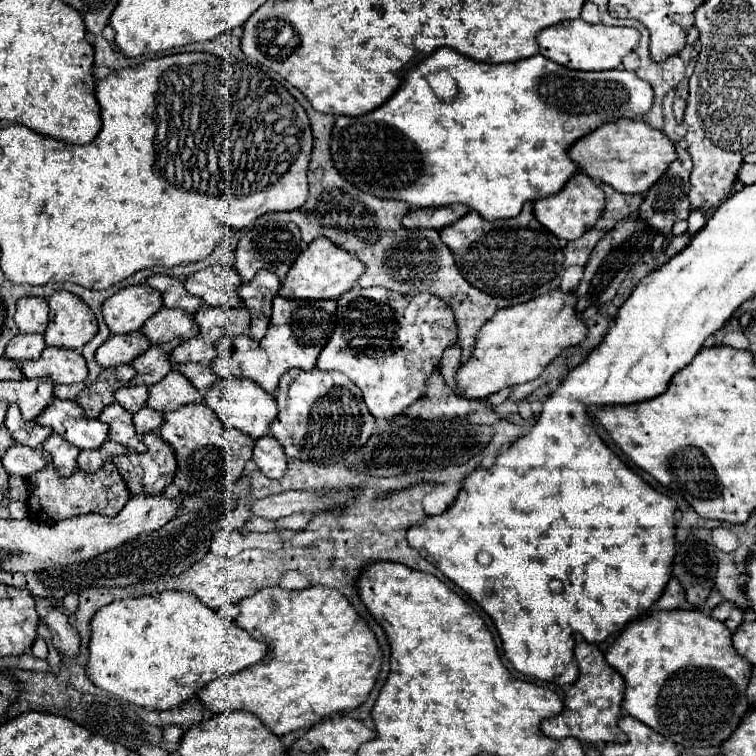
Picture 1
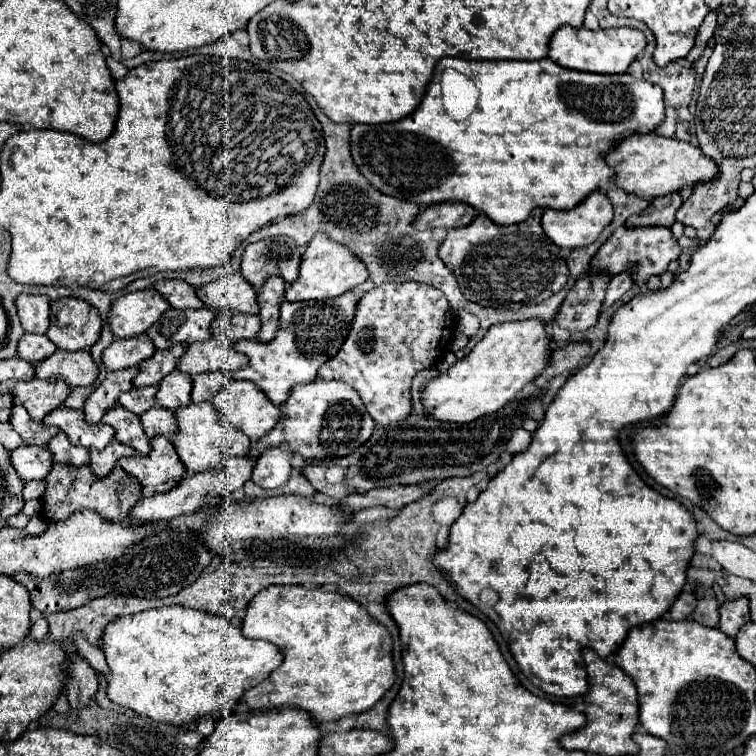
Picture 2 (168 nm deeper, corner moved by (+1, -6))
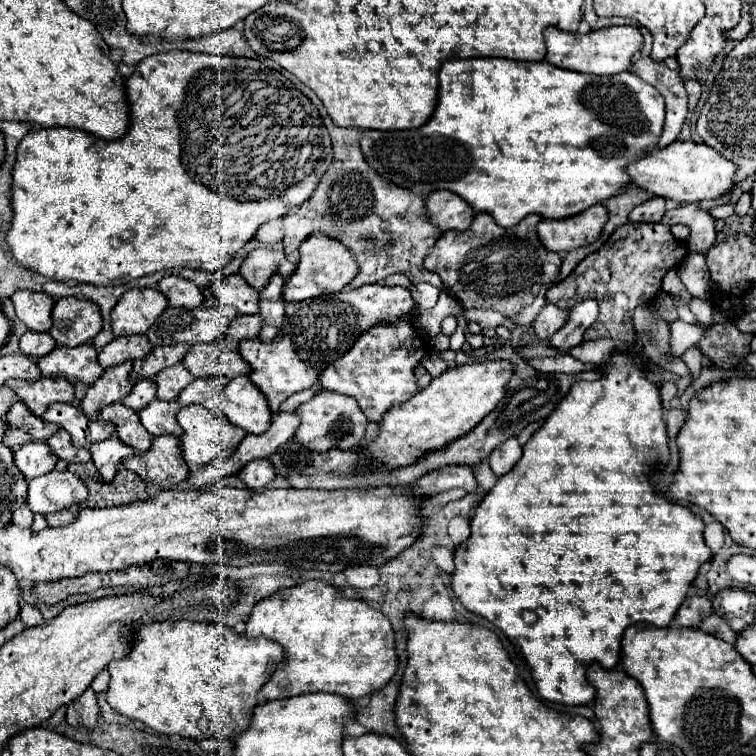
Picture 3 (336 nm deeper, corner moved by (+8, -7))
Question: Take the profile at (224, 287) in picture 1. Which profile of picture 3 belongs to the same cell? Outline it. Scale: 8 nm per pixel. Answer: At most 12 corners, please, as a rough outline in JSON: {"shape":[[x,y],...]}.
{"shape":[[241,274],[211,286],[219,302],[239,314],[259,312],[259,292]]}

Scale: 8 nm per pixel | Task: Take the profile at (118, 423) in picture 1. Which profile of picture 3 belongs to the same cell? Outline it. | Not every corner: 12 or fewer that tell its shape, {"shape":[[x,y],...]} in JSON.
{"shape":[[123,402],[105,406],[101,418],[117,426],[117,436],[137,452],[153,436],[137,412]]}

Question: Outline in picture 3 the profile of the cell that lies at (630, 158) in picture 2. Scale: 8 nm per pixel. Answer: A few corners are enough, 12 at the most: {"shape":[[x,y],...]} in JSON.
{"shape":[[677,140],[627,172],[679,204],[731,192],[737,168],[707,144]]}

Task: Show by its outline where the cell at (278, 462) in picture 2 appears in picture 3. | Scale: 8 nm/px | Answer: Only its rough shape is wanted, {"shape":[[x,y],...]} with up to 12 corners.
{"shape":[[261,458],[237,472],[251,490],[275,478],[275,468]]}

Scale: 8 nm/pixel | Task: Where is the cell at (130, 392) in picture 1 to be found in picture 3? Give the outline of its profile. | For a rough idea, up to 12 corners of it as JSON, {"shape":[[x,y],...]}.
{"shape":[[153,378],[139,380],[123,404],[143,410],[157,396]]}

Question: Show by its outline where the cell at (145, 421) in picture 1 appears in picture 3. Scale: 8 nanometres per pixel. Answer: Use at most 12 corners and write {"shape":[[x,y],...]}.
{"shape":[[153,400],[139,416],[151,436],[183,436],[177,400]]}

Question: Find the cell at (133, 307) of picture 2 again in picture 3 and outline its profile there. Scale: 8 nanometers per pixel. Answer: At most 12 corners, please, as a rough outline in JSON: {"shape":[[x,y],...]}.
{"shape":[[131,288],[111,312],[115,336],[145,334],[167,308],[153,288]]}

